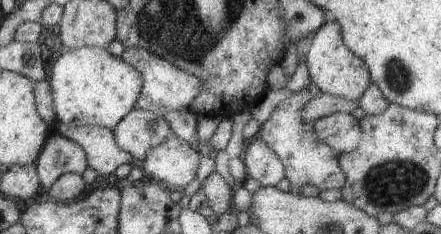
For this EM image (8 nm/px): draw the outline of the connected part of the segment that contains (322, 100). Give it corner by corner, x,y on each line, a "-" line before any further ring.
321,93
315,98
310,98
302,106
300,116
305,123
312,123
318,118
330,115
334,112
349,113
358,106
357,101
350,101
338,96

